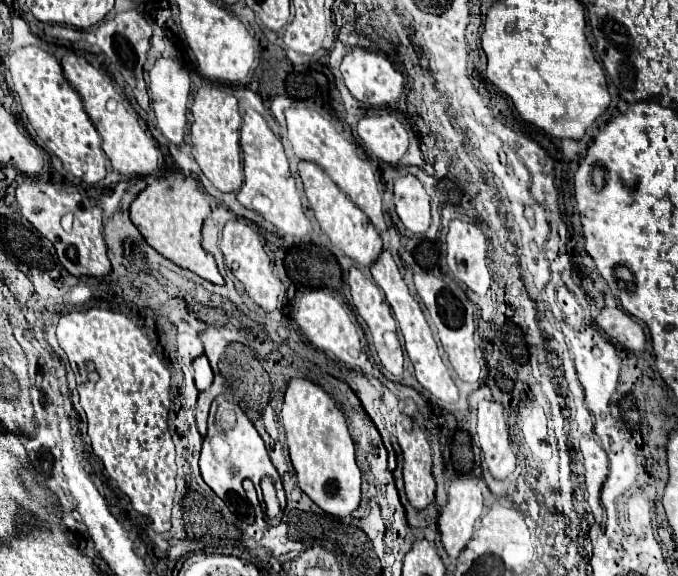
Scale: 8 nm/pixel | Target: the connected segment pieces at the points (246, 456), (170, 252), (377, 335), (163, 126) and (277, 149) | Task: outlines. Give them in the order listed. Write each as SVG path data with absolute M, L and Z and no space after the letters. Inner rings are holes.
M224 395L216 397L216 401L210 407L208 417L208 433L202 439L202 453L200 453L200 471L206 485L226 501L232 513L236 513L242 521L252 523L254 519L254 507L248 501L242 479L252 479L254 483L260 483L262 477L268 477L268 451L264 447L264 441L260 439L258 431L250 423L250 419L242 413L242 409L236 403L230 403Z
M182 175L180 181L172 179L154 179L130 205L130 219L142 237L152 245L160 255L168 257L172 263L188 269L202 279L208 279L216 285L222 285L224 279L216 269L214 257L206 253L200 245L200 229L204 219L210 215L210 195L202 191L200 183L192 175Z
M352 267L350 269L350 277L348 277L348 283L350 283L350 291L352 291L352 301L354 301L354 307L360 315L356 315L356 319L363 330L370 329L372 333L372 339L374 339L374 347L378 351L378 357L384 365L384 369L390 373L390 377L394 379L400 379L402 373L404 373L404 355L402 355L402 347L400 347L400 341L398 341L398 329L396 329L396 321L392 317L392 311L390 311L390 305L386 303L384 299L384 293L374 285L374 281L370 281L360 269Z
M158 59L150 69L150 99L156 113L158 129L166 139L180 145L186 129L186 113L188 113L188 95L190 95L190 77L186 69L174 59Z
M248 109L242 117L240 129L240 145L244 153L244 185L238 191L238 201L256 213L260 213L266 221L270 221L278 231L286 235L308 235L312 231L308 217L304 215L300 195L296 189L296 181L288 169L288 159L282 149L278 137L270 131L264 117L254 109Z

